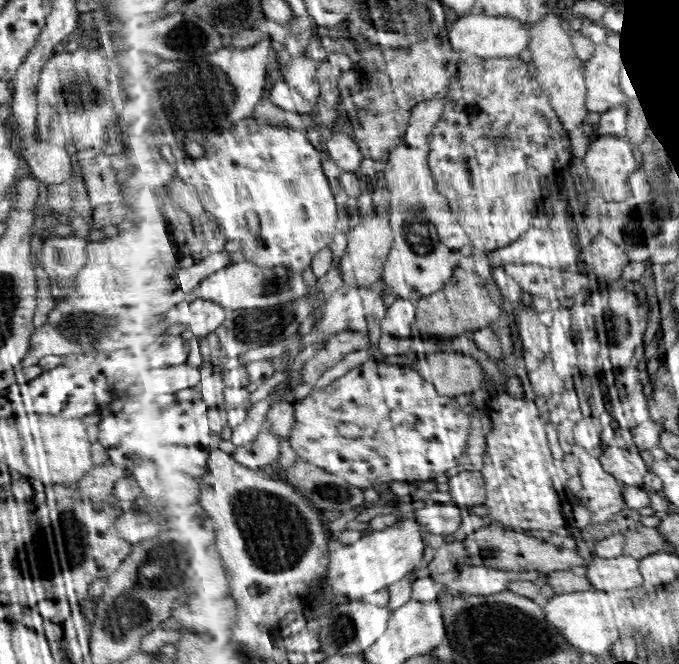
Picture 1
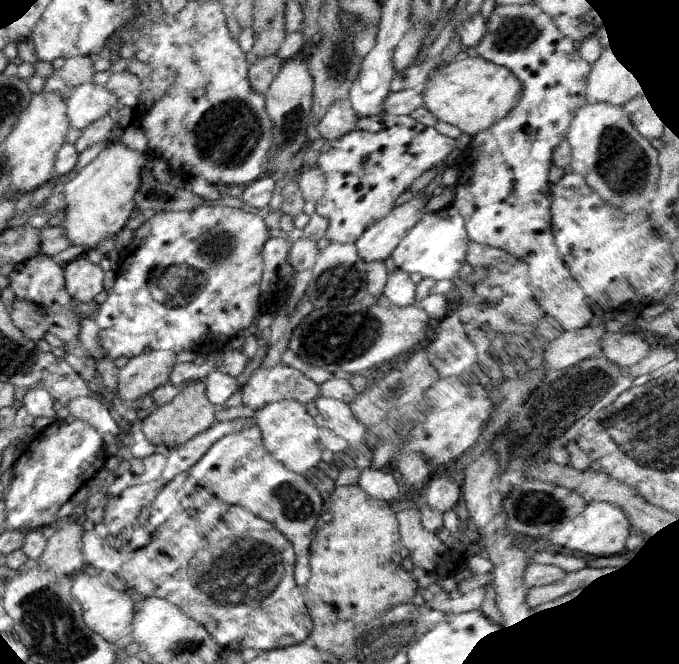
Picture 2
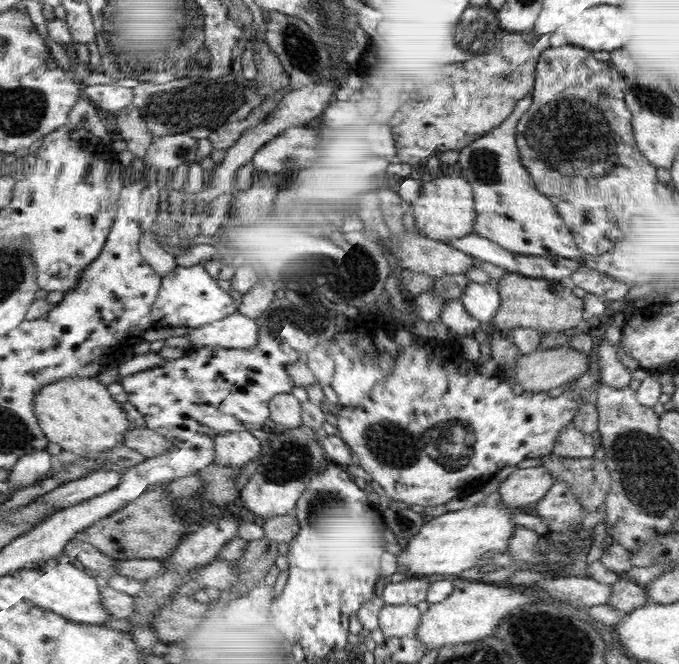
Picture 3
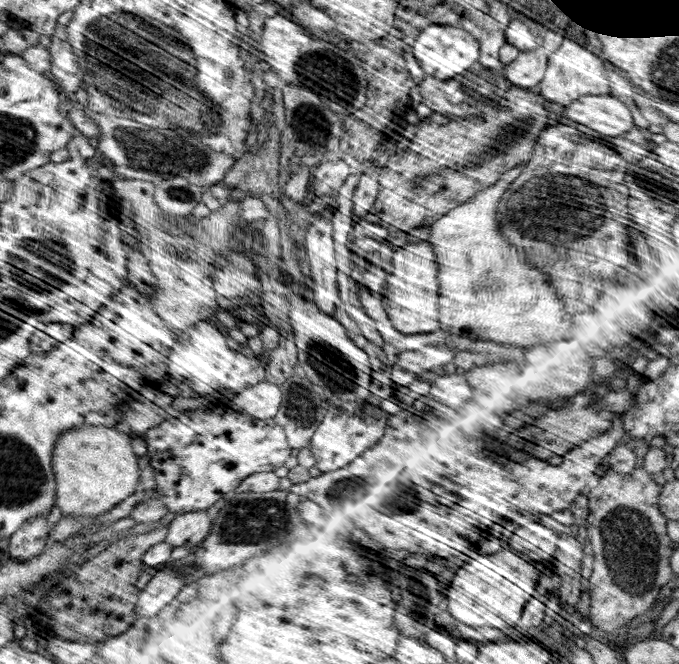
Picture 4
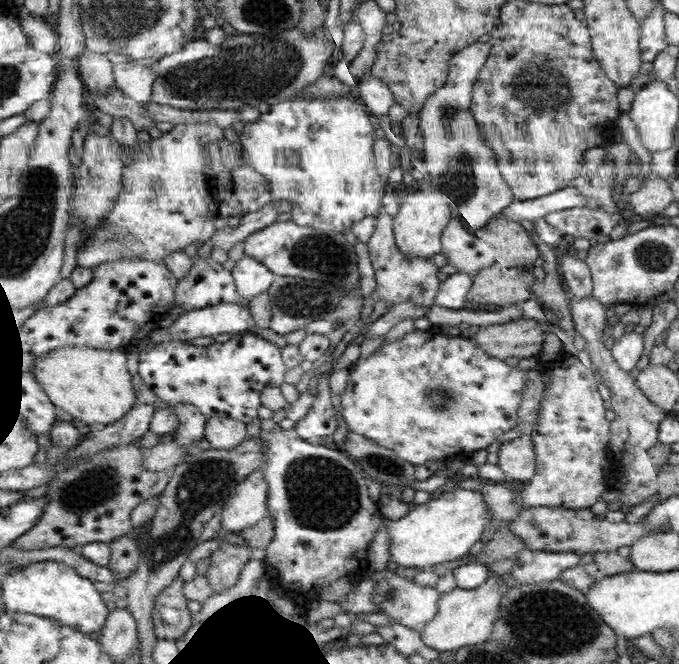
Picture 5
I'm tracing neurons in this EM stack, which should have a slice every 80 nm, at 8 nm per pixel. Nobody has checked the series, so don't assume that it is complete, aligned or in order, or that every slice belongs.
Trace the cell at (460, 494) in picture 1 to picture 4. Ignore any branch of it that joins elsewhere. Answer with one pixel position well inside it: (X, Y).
(535, 542)

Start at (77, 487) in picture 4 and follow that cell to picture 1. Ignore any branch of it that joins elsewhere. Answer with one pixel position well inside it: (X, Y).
(54, 449)

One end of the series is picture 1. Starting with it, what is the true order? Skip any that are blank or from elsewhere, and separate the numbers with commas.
1, 5, 2, 3, 4

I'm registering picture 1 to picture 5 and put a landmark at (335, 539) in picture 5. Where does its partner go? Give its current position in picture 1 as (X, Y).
(292, 581)

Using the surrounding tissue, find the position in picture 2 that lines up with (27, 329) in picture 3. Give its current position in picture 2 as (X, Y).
(558, 130)

